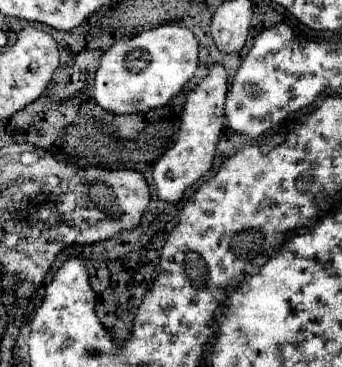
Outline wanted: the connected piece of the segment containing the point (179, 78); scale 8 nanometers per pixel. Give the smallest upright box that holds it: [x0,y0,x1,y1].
[93,25,195,113]

